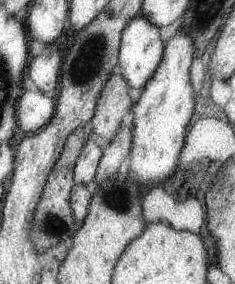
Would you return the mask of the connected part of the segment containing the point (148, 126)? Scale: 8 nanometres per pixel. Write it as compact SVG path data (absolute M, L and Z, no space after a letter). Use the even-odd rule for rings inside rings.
M178 28L176 34L165 43L164 60L156 74L144 85L145 90L137 101L133 113L133 154L129 171L135 174L137 182L148 189L152 185L163 184L177 168L179 150L185 146L187 126L193 116L193 88L189 82L189 66L193 62L193 36L185 34L189 30Z

